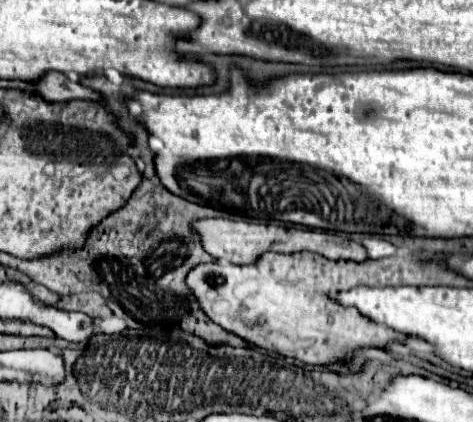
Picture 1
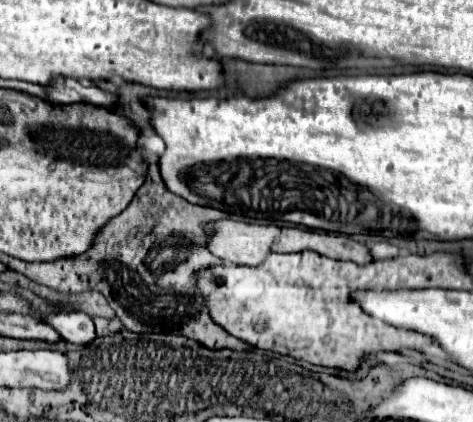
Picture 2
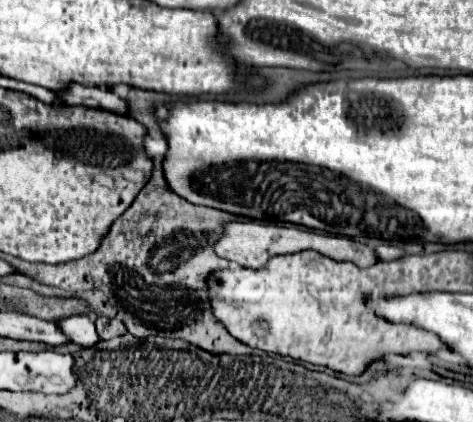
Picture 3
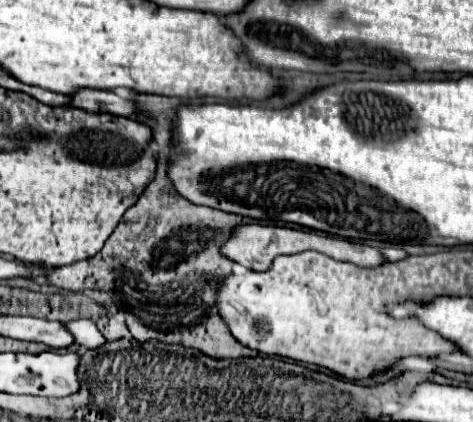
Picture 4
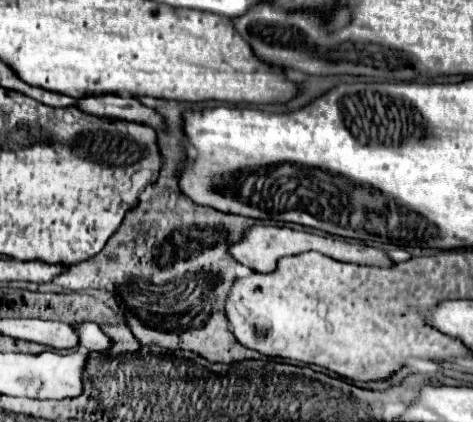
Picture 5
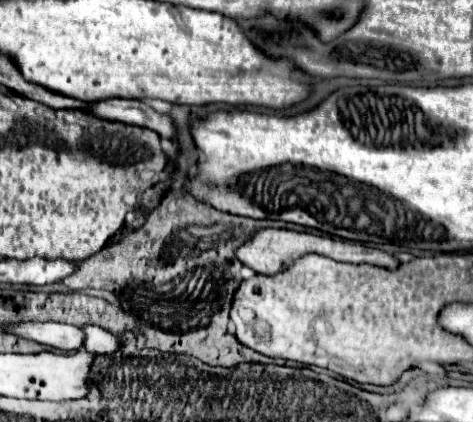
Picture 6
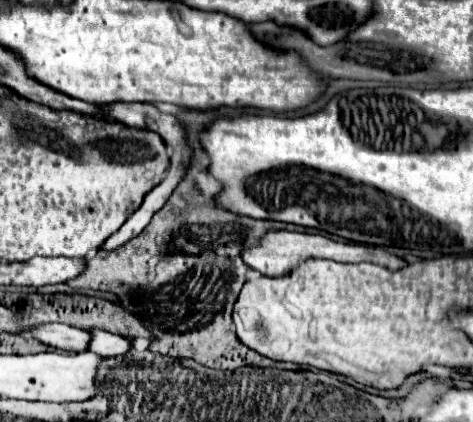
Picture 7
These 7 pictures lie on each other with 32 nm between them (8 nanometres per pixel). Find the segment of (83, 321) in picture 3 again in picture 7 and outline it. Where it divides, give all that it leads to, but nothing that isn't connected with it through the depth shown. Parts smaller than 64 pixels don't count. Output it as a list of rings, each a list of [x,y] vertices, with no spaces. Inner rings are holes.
[[[100,328],[88,330],[88,334],[90,334],[88,350],[96,352],[98,356],[118,356],[118,354],[124,354],[128,350],[128,346],[130,346],[130,342],[124,336],[104,332]]]

